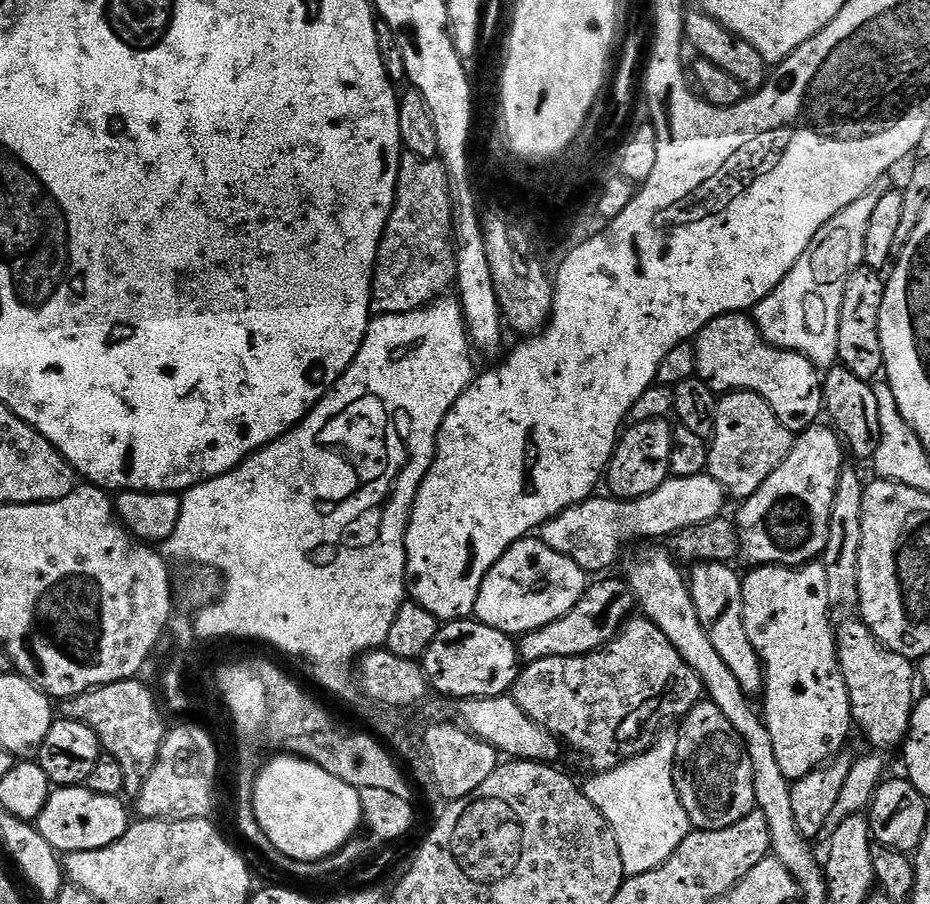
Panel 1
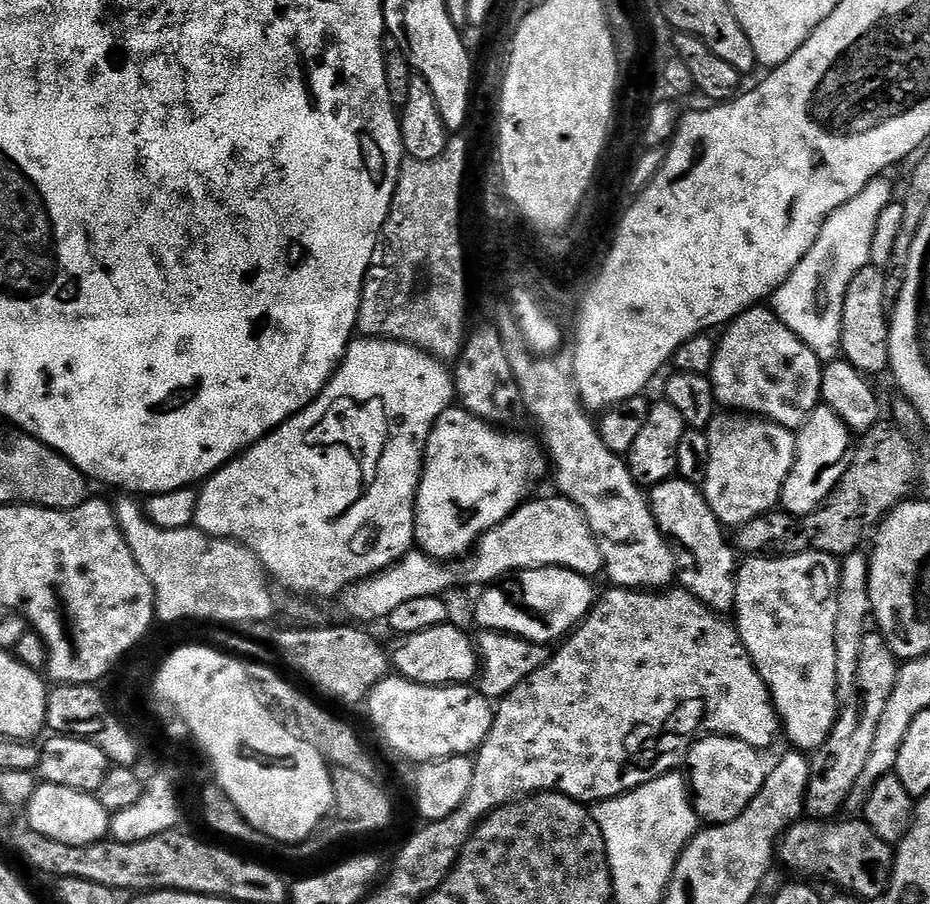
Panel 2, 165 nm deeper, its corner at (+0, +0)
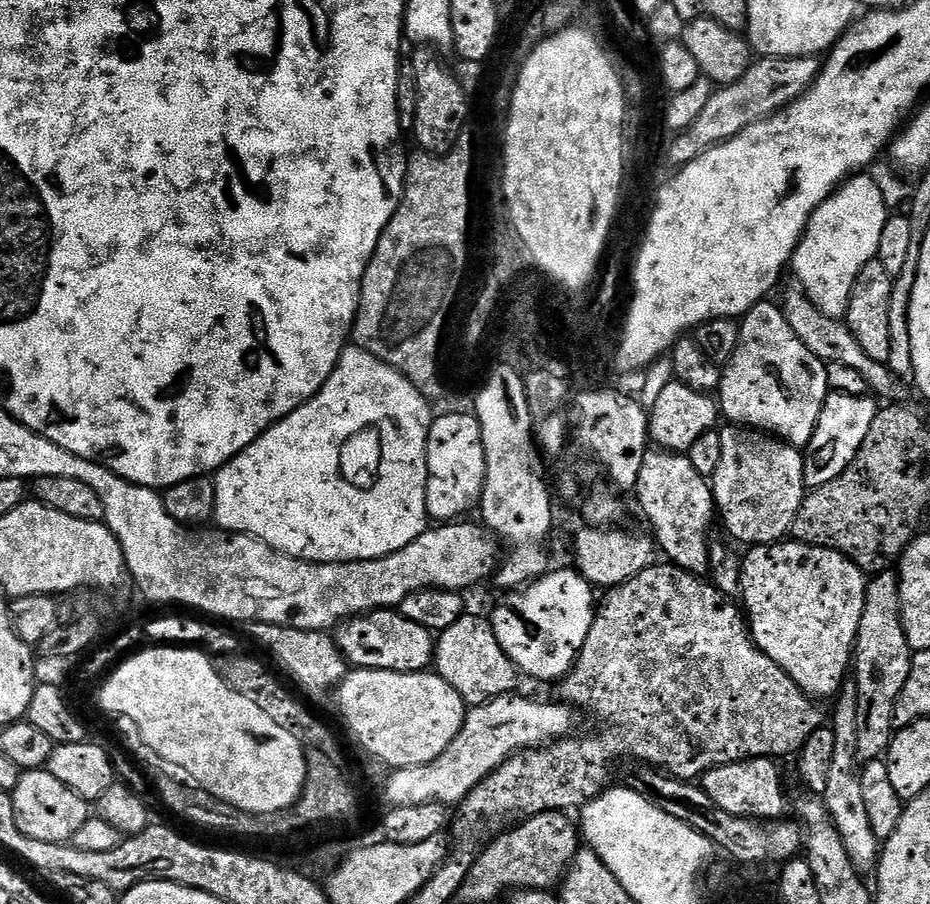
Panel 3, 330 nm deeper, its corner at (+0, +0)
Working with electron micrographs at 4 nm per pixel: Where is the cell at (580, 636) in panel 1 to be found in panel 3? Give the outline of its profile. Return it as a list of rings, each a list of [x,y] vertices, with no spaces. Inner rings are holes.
[[[466,614],[454,622],[445,632],[435,637],[436,654],[434,671],[442,677],[458,694],[462,694],[465,705],[485,704],[499,696],[506,696],[517,691],[516,663],[502,650],[498,638],[494,634],[491,623],[480,616]]]

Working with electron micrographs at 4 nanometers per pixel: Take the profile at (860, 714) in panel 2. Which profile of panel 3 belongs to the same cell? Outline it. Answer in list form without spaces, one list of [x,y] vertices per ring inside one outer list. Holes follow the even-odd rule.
[[[892,570],[875,573],[864,590],[862,622],[858,622],[854,649],[854,679],[858,690],[857,761],[879,760],[892,744],[894,710],[902,686],[906,686],[906,678],[910,678],[913,655],[902,626],[899,575]]]

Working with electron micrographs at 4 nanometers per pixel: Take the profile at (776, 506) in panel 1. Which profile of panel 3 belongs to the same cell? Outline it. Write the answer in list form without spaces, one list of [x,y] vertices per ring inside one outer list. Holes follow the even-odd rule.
[[[829,391],[824,399],[822,414],[818,418],[818,426],[812,435],[804,453],[804,486],[811,490],[818,486],[826,486],[826,482],[834,482],[838,474],[842,474],[854,462],[862,442],[866,442],[866,434],[870,434],[870,426],[878,411],[878,404],[871,395],[851,396],[841,392]]]

